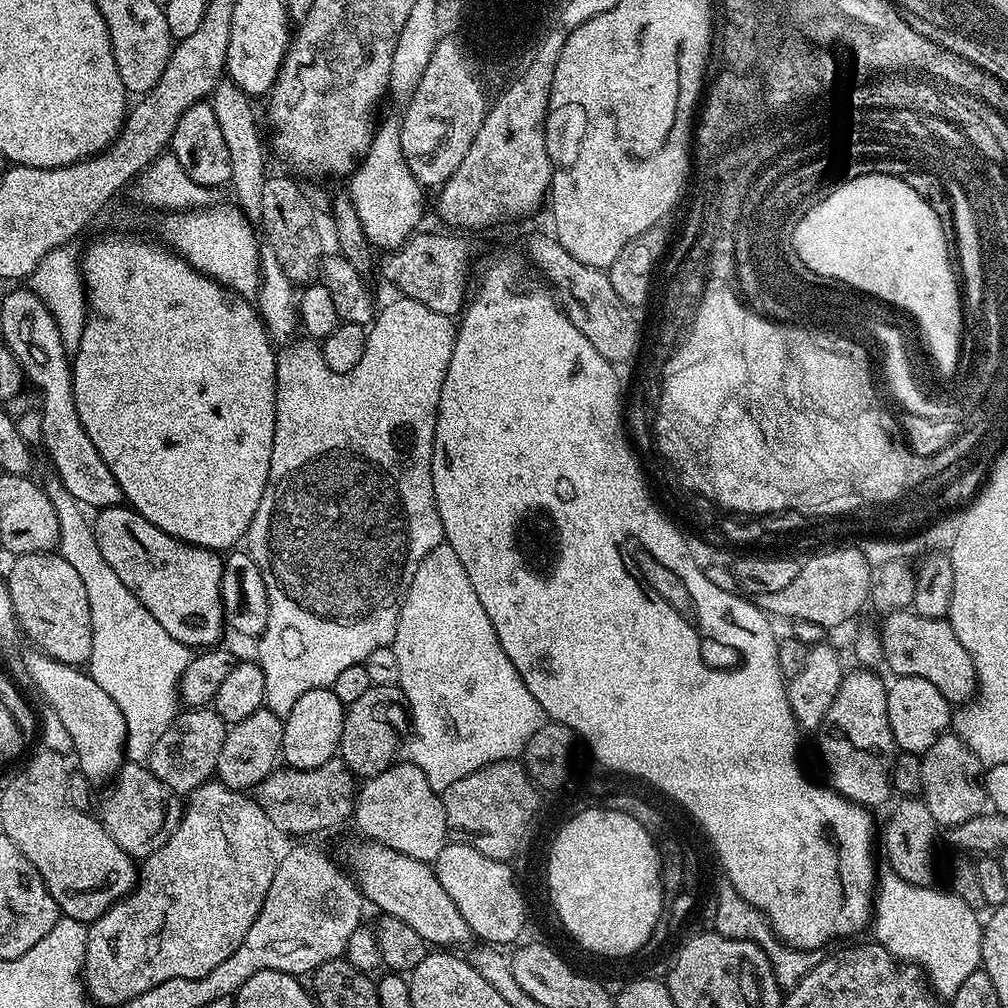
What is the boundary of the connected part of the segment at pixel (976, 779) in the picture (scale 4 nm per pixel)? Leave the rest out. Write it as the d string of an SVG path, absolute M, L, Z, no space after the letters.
M945 734L930 746L920 756L922 762L922 799L930 814L934 814L934 822L937 826L943 826L945 829L953 828L955 824L970 822L978 813L985 811L988 804L988 793L984 791L984 781L982 779L982 765L980 759L968 748L968 744L960 736L955 734Z

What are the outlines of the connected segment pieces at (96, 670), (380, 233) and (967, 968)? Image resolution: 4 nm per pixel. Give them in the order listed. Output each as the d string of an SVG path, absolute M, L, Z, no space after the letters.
M48 474L42 480L42 487L54 506L54 514L58 514L60 556L78 570L78 578L82 578L82 586L86 586L90 602L92 649L87 671L94 682L114 698L114 706L118 706L118 710L122 710L122 718L126 718L128 737L124 751L127 759L147 761L162 734L176 720L176 700L178 704L184 674L194 659L193 649L178 642L178 638L170 638L154 614L150 614L150 610L146 610L130 590L126 590L122 578L110 570L106 558L102 558L102 550L98 550L93 521L84 517L85 509L61 480L55 474Z
M397 117L390 118L375 129L371 146L367 154L361 160L360 165L353 171L350 181L351 188L348 188L348 195L351 197L355 210L360 218L363 231L371 242L373 249L391 250L400 248L408 241L409 237L419 229L419 222L422 218L422 194L423 185L410 173L409 167L405 164L402 156L400 121Z
M888 870L879 877L874 889L874 928L876 924L875 943L881 944L897 962L915 964L924 973L931 989L940 998L951 998L958 994L958 986L970 978L981 967L980 934L982 920L977 909L971 908L962 898L950 890L944 892L937 886L918 886L906 882L897 872Z

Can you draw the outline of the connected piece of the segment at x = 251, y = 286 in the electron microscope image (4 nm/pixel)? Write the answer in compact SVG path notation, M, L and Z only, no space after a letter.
M221 202L209 208L195 208L181 214L165 215L164 228L168 231L166 244L197 272L226 285L240 296L252 298L260 291L262 244L253 221L239 207L227 208L226 204Z

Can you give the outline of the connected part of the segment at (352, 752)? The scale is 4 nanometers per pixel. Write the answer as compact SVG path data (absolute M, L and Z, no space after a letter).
M373 684L370 690L366 690L366 694L362 694L353 704L345 707L338 756L353 776L357 778L377 776L382 774L382 770L392 767L401 751L402 739L400 740L388 715L391 714L392 708L398 707L399 704L401 707L402 693L399 687Z

